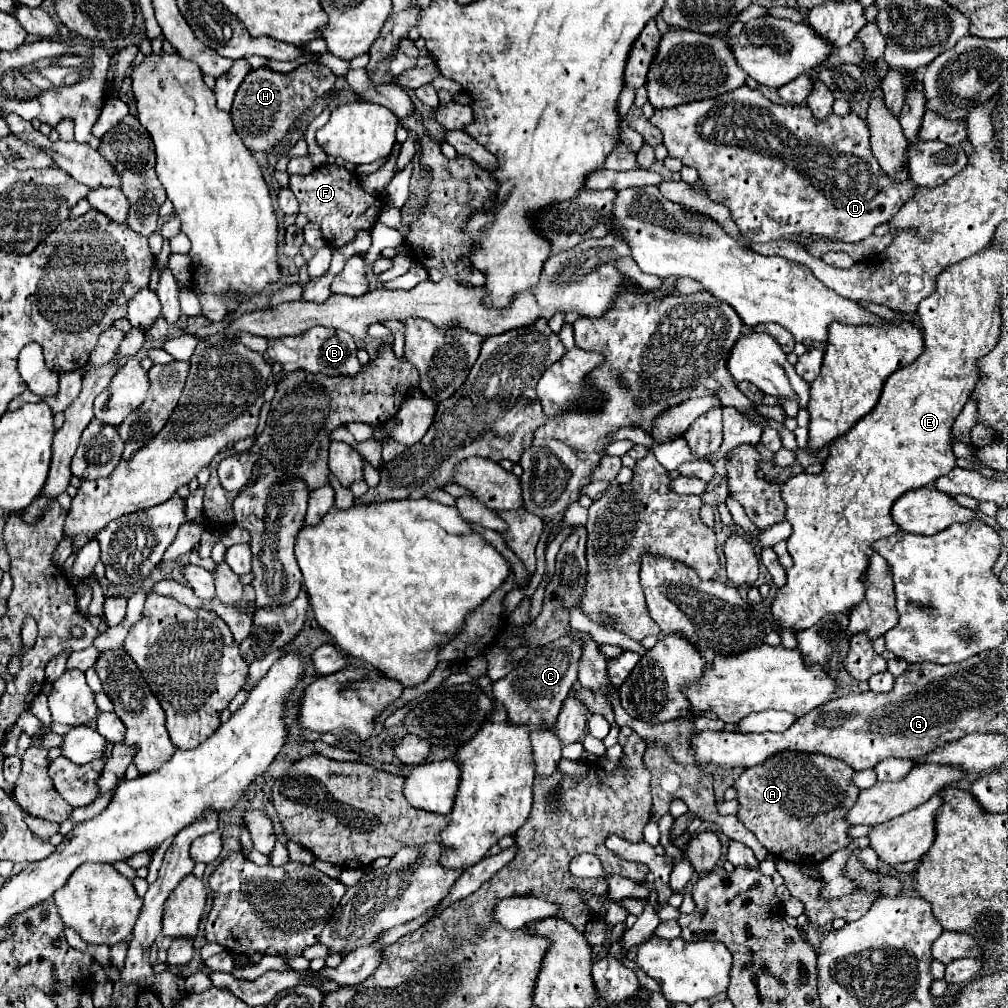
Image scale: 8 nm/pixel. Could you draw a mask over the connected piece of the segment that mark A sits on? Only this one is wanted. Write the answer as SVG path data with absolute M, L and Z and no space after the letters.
M785 750L785 752L779 752L775 754L773 758L767 758L763 764L757 764L757 766L751 766L747 768L733 784L733 788L737 790L737 802L739 802L739 810L737 810L737 818L757 836L757 840L767 848L769 854L777 856L777 858L783 858L787 862L793 862L793 864L819 864L823 862L827 856L831 856L833 852L845 848L851 838L847 836L847 830L849 830L849 824L845 822L845 814L851 810L851 806L857 802L857 796L859 796L859 790L857 786L853 786L853 776L855 770L851 770L849 766L845 766L845 762L837 760L837 758L829 758L825 754L805 754L805 752L791 752L791 750Z

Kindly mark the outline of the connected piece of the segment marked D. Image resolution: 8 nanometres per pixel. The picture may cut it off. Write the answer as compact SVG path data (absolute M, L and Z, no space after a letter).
M741 86L739 90L725 92L717 98L657 110L651 120L663 132L663 144L667 146L669 156L681 158L685 166L699 172L709 198L731 210L739 232L749 242L861 242L873 234L875 226L889 222L917 188L911 180L895 184L879 170L879 162L869 146L867 122L855 112L847 116L831 114L819 120L809 106L773 104L759 90Z

